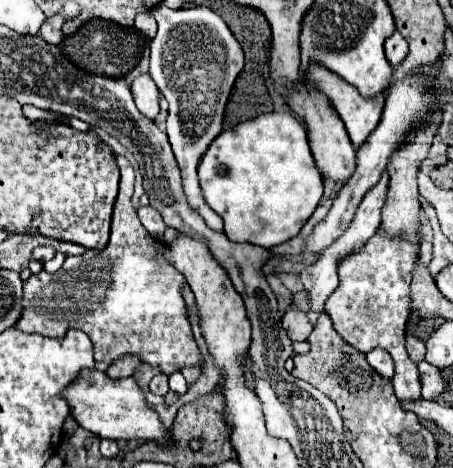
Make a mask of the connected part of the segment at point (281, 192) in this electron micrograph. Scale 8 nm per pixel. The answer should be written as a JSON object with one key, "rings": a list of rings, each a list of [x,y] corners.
{"rings":[[[290,112],[260,114],[224,130],[206,150],[198,176],[208,206],[224,220],[224,234],[232,242],[250,242],[262,248],[272,248],[294,238],[316,210],[324,192],[324,180],[312,158],[306,128]]]}

